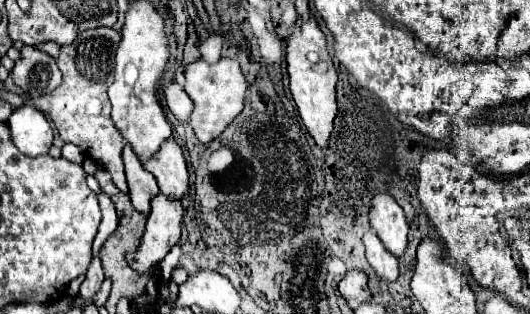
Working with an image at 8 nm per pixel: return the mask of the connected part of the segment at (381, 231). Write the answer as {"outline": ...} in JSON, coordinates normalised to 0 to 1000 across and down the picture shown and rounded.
{"outline":[[[734,618],[704,624],[696,669],[696,713],[723,771],[723,783],[753,822],[768,783],[772,713],[764,701],[757,656],[745,643],[742,624]]]}

